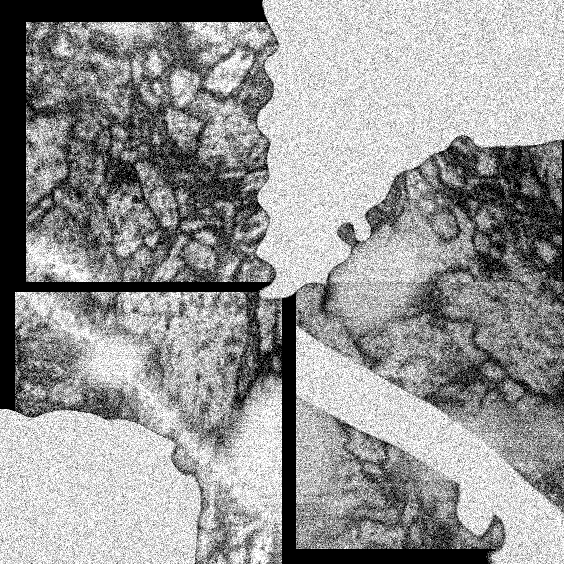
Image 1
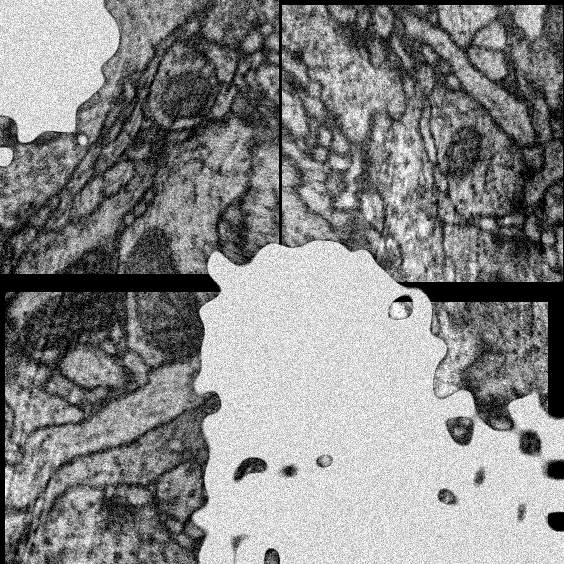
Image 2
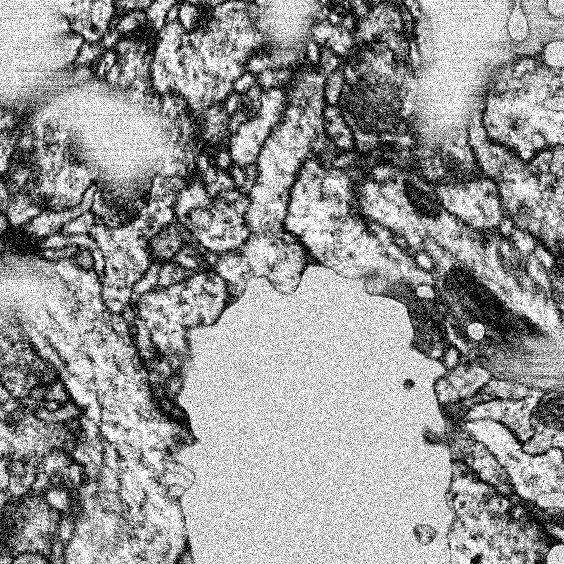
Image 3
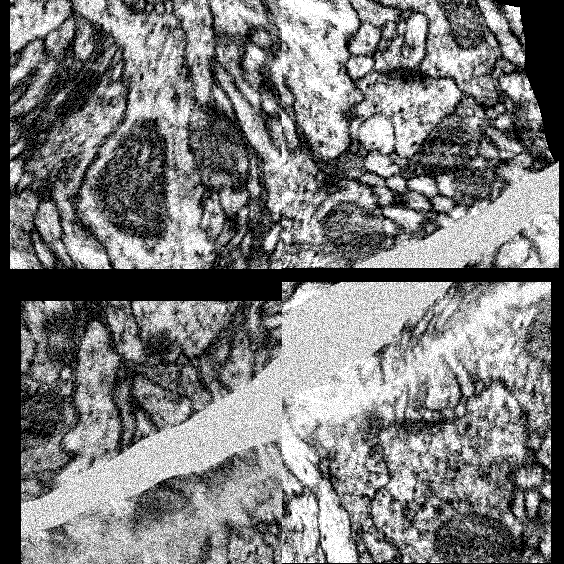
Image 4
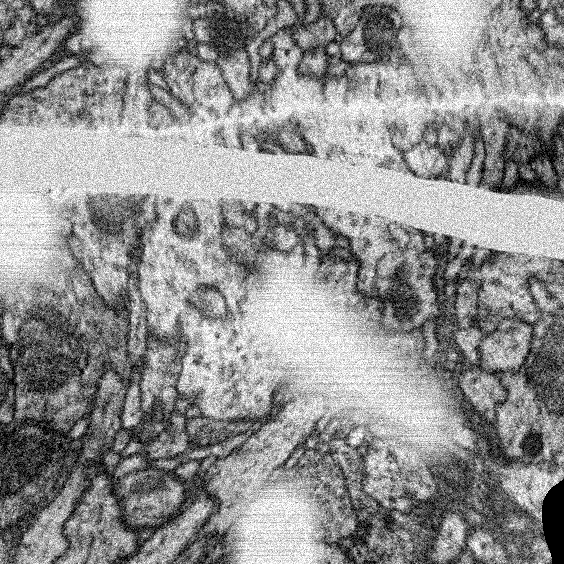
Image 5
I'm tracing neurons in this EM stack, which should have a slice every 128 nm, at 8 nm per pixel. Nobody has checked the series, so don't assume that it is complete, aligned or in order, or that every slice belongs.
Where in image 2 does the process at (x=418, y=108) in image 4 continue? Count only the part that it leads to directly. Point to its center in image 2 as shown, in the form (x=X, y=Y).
(x=181, y=95)

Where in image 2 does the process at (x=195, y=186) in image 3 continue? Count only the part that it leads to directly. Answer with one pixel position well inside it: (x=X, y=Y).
(x=346, y=201)

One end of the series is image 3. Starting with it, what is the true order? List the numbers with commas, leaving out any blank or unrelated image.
3, 2, 5, 1, 4

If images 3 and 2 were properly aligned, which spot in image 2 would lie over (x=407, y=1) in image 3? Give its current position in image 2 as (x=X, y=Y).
(x=156, y=0)

